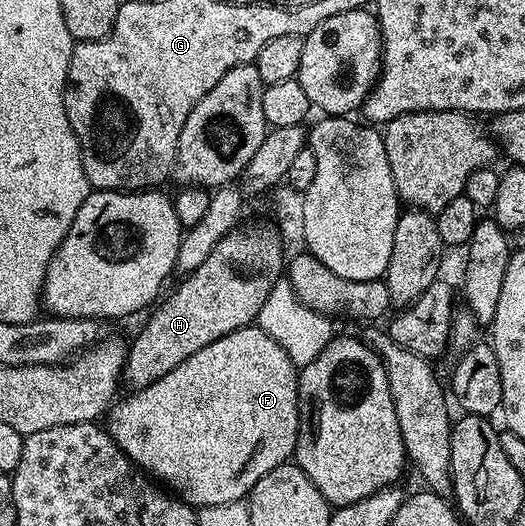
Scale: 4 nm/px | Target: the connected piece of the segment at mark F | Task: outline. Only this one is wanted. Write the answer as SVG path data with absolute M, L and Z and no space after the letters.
M257 326L232 330L232 334L224 334L224 338L216 338L216 342L212 342L212 346L204 346L204 350L196 350L196 354L192 354L192 358L184 358L184 362L180 362L180 366L176 366L176 370L168 370L168 374L164 374L164 378L152 382L152 386L131 391L129 393L131 396L124 397L125 395L123 395L109 409L108 431L110 437L118 443L120 450L129 460L134 461L143 472L149 474L155 481L161 482L178 499L186 501L195 509L245 501L249 497L250 491L256 486L256 482L260 482L260 478L264 478L264 474L276 470L276 466L287 463L294 455L300 426L298 374L299 369L294 367L292 358L288 358L288 354L284 354L284 350L280 350L280 342L268 338L268 334L264 334L264 330L260 330Z

